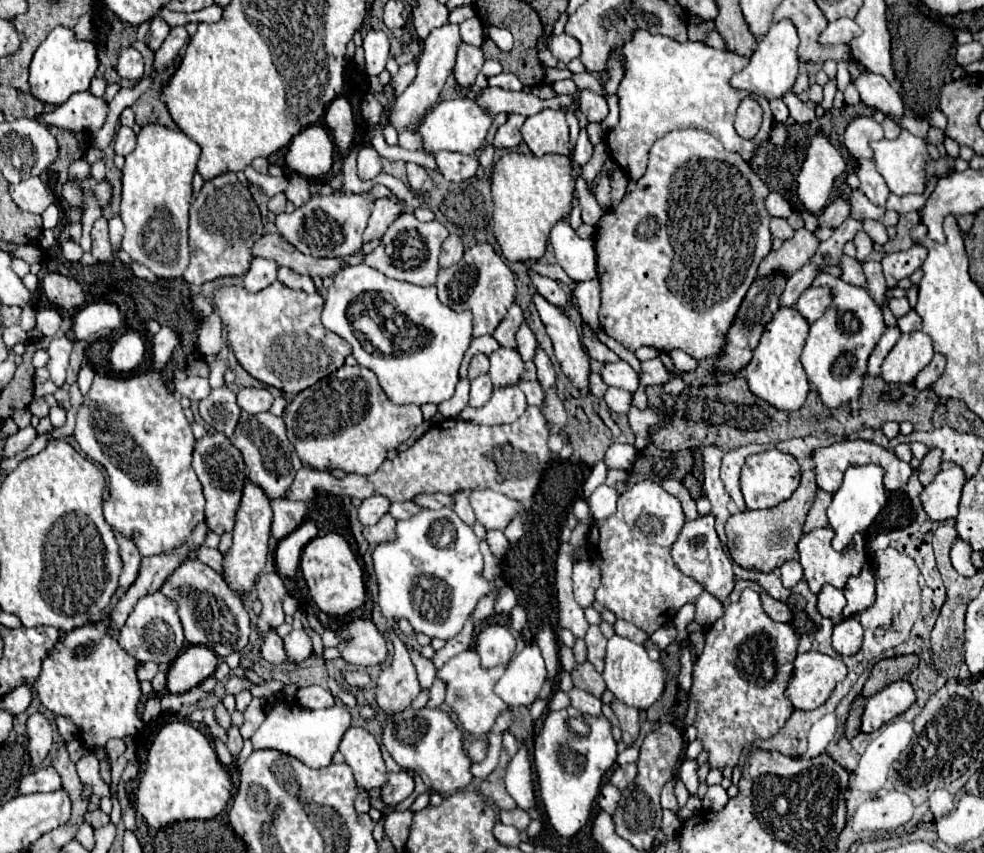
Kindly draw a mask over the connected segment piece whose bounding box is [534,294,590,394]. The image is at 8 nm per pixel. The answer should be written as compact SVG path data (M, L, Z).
M534 294L534 304L540 312L546 332L552 338L554 354L562 366L562 372L582 394L588 394L590 392L590 356L586 354L586 348L582 344L582 338L576 326L568 320L568 316L560 308L546 302L540 294Z

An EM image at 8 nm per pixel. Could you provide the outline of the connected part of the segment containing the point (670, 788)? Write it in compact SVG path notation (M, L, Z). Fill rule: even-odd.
M672 782L664 784L664 788L662 788L662 808L678 810L678 802L676 802L676 796L674 796L674 784Z

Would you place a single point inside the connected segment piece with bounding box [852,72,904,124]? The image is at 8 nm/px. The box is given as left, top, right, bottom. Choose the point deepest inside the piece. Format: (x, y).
(875, 91)

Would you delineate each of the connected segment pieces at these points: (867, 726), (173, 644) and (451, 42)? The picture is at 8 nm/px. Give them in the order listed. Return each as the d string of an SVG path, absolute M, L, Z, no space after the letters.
M898 680L886 686L882 692L874 694L862 716L862 732L876 732L882 724L904 714L916 702L914 688L908 680Z
M156 590L154 594L146 594L146 598L140 598L120 630L120 646L138 662L172 662L180 654L182 644L184 630L178 618L178 604L172 598L166 598L162 590Z
M442 26L438 30L432 30L430 36L424 40L424 52L418 60L418 74L414 78L414 82L404 90L404 94L398 96L398 100L390 106L390 124L394 126L396 132L402 130L416 130L416 126L420 124L420 120L426 116L426 112L438 102L442 86L446 82L446 78L452 72L454 66L454 58L456 58L456 48L460 44L460 34L458 34L458 26Z

